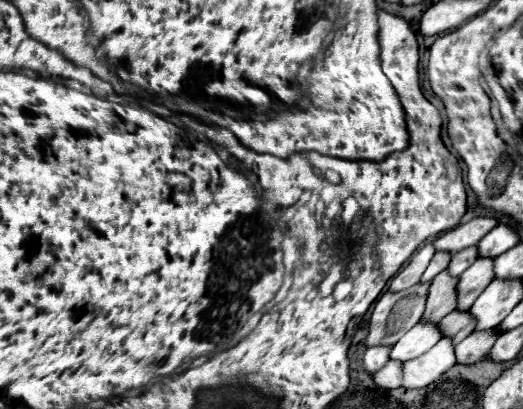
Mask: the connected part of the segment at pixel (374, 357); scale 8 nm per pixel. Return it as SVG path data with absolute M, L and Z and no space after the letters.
M370 347L370 349L366 349L366 353L362 357L364 371L368 375L374 375L388 361L388 353L390 353L390 347Z

